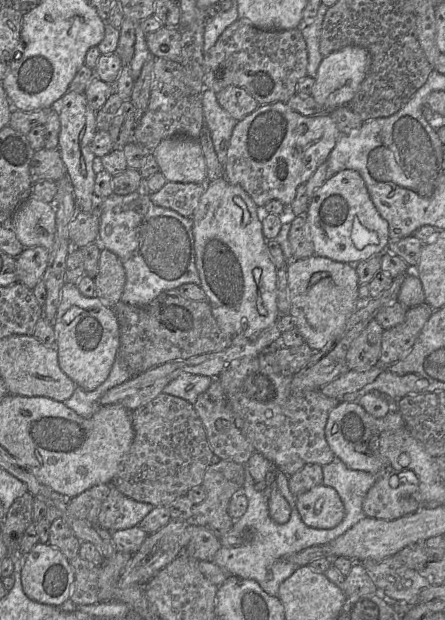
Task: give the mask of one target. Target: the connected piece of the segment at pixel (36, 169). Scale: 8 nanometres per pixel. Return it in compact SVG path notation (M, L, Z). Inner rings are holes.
M58 148L35 151L30 163L30 177L32 184L40 180L61 179L67 172L67 169L61 159Z

